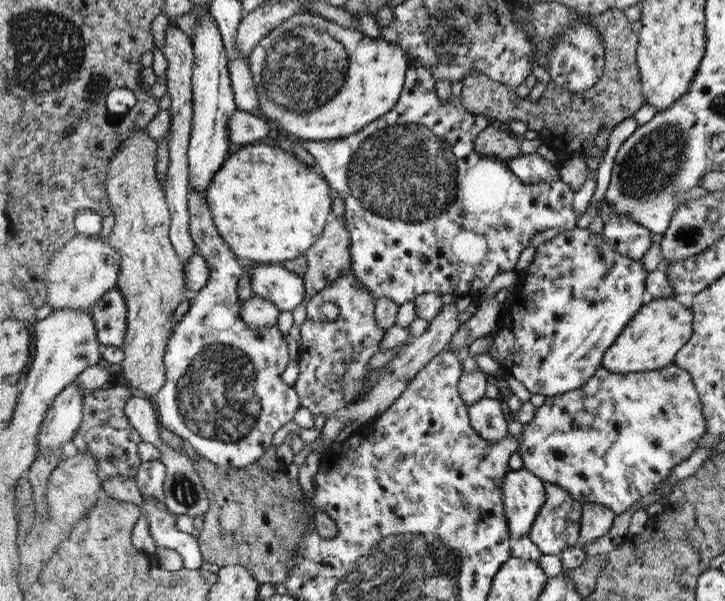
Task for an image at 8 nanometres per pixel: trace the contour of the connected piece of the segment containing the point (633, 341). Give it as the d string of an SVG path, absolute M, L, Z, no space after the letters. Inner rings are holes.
M675 297L649 299L641 307L638 320L626 328L626 332L618 335L618 344L606 353L606 360L602 359L601 366L614 374L627 372L646 372L658 370L673 364L680 350L689 342L693 335L693 311L676 301Z

